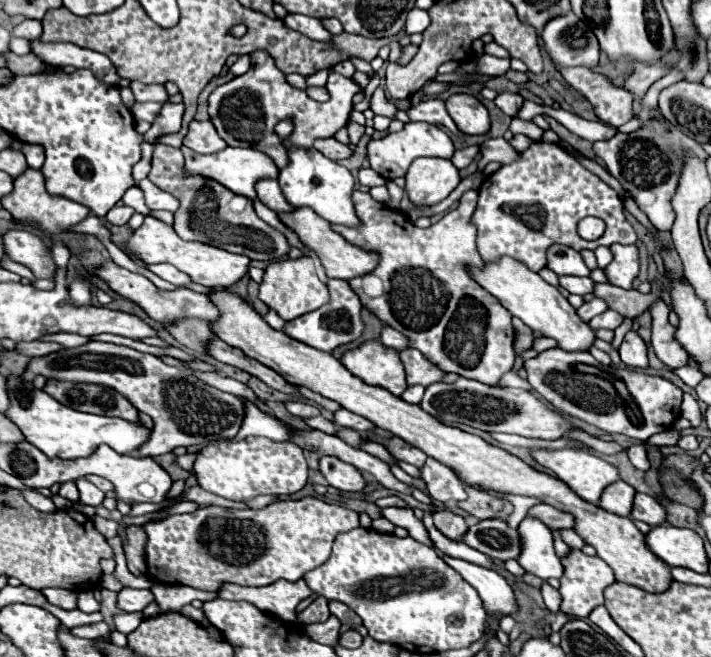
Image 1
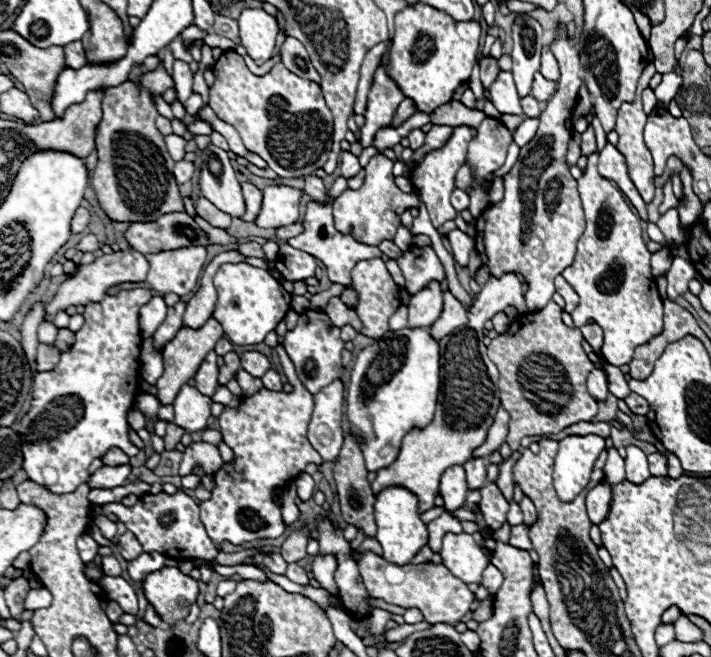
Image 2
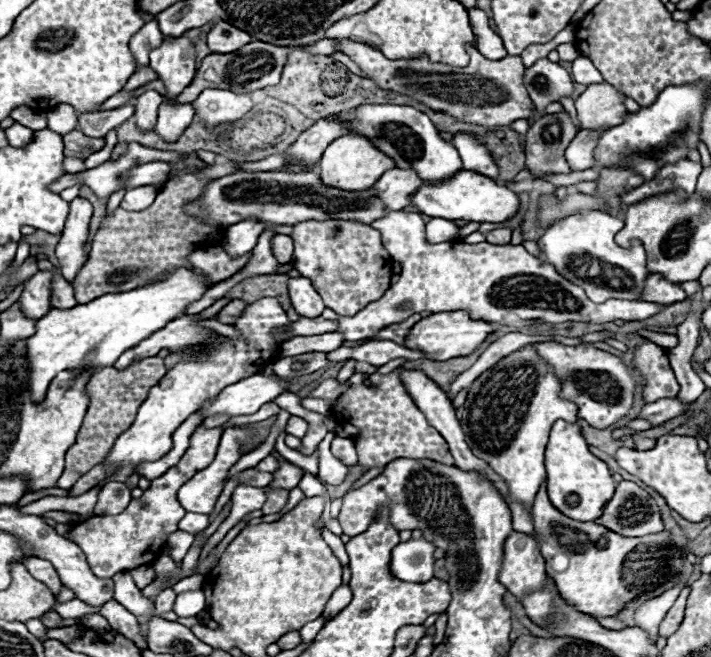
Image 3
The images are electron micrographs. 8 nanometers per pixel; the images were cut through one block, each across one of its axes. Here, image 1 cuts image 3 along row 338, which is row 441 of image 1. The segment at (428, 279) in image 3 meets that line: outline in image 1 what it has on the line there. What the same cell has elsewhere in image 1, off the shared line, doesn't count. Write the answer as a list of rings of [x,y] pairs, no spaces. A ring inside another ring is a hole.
[[[342,428],[342,430],[338,430],[338,436],[344,440],[344,442],[348,442],[350,446],[354,446],[354,448],[358,448],[364,440],[358,436],[358,432],[356,430],[352,430],[352,428]]]

